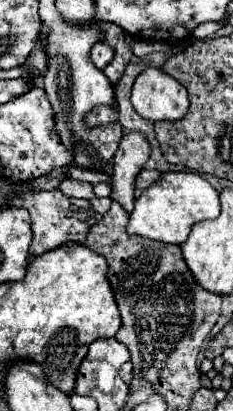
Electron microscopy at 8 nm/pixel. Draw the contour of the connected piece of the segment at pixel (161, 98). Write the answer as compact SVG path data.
M150 69L134 81L132 97L134 109L144 119L156 121L178 121L188 113L190 101L186 89L162 69Z

